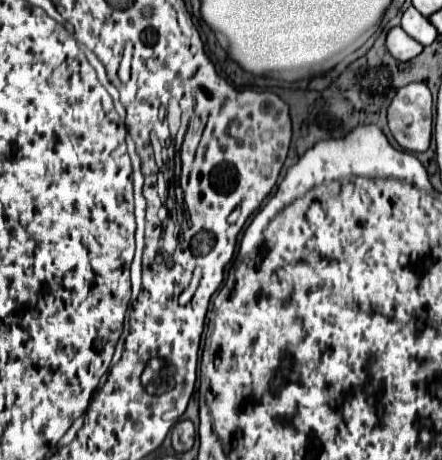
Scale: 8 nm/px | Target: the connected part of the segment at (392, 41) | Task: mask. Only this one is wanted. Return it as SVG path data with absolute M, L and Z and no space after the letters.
M400 26L398 28L392 28L388 32L388 38L386 38L386 46L388 46L388 52L398 60L398 62L408 62L412 58L416 58L420 52L422 52L422 44L416 42L414 38L410 38Z

